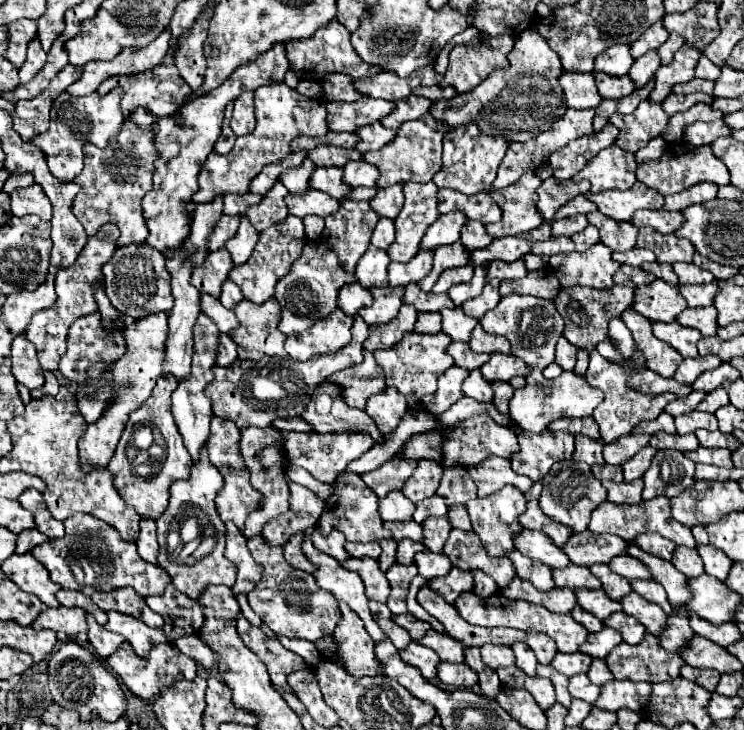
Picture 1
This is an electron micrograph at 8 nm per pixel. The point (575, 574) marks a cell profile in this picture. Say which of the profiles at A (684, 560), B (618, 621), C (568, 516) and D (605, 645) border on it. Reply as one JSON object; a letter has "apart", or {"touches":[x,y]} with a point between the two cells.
{"A":"apart","B":"apart","C":"apart","D":"apart"}

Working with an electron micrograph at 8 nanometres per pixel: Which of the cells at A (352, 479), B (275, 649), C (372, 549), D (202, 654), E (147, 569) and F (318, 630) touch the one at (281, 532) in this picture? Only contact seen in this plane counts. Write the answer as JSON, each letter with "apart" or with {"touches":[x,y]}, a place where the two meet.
{"A":{"touches":[320,513]},"B":"apart","C":"apart","D":"apart","E":"apart","F":{"touches":[268,543]}}

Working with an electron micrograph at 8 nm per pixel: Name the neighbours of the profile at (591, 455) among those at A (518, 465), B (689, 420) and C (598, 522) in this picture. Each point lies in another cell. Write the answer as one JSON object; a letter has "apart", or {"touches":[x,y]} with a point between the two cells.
{"A":{"touches":[574,447]},"B":"apart","C":"apart"}

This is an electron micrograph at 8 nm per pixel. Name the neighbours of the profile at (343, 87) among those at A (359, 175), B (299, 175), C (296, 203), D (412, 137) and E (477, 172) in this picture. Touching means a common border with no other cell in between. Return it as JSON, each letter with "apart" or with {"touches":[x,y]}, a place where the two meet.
{"A":"apart","B":"apart","C":"apart","D":"apart","E":"apart"}

